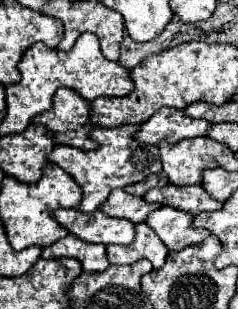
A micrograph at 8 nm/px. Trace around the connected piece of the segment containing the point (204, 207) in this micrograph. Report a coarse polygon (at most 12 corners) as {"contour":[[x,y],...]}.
{"contour":[[162,186],[144,196],[150,204],[190,214],[214,212],[222,202],[202,186]]}

